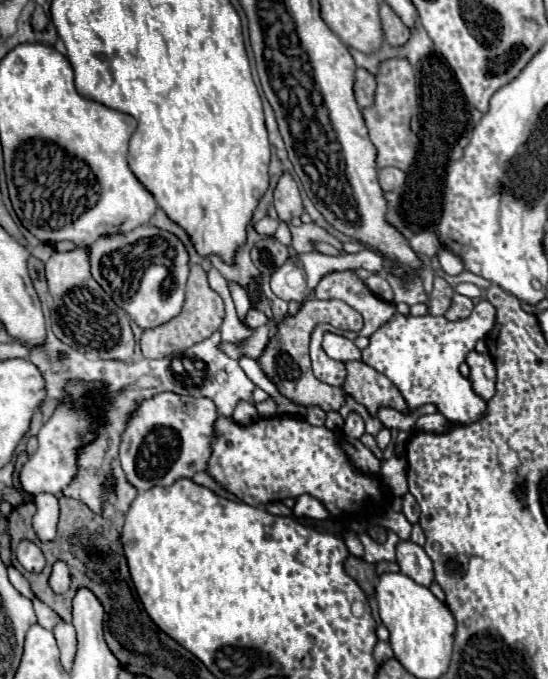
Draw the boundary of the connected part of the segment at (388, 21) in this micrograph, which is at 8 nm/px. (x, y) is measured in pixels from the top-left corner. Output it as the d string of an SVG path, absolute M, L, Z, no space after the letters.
M387 2L379 4L379 16L381 16L381 24L383 24L383 34L385 40L391 46L401 46L407 42L409 38L409 28L401 22L401 18L391 10L391 6Z

